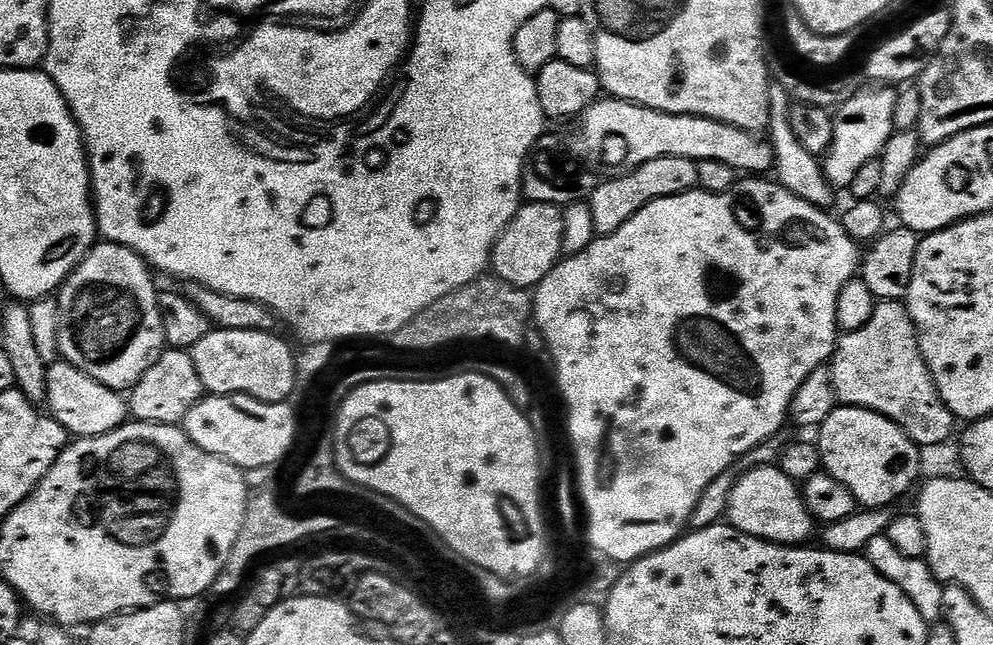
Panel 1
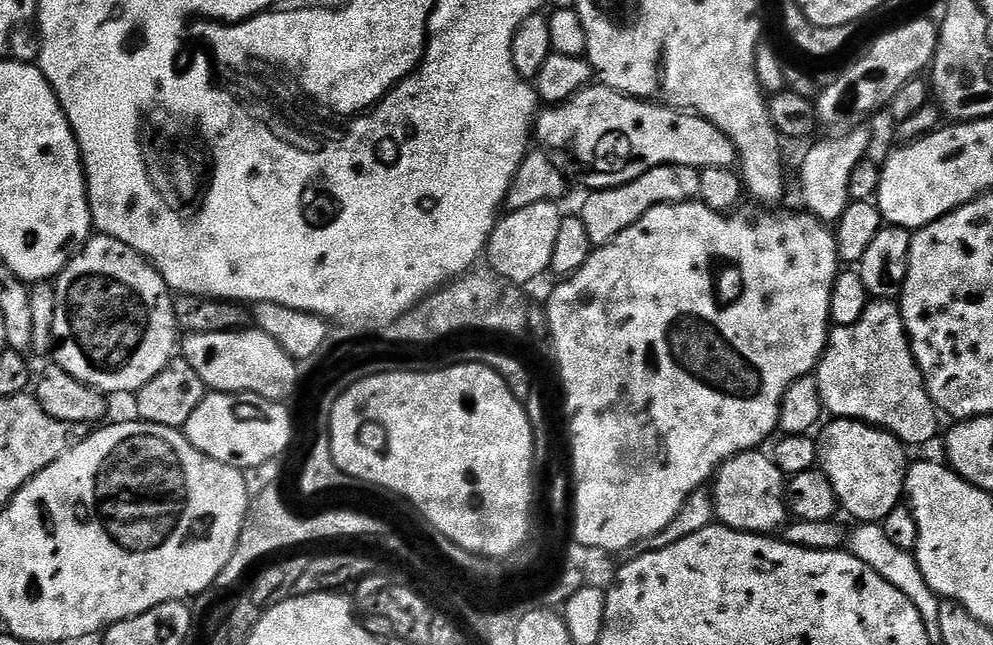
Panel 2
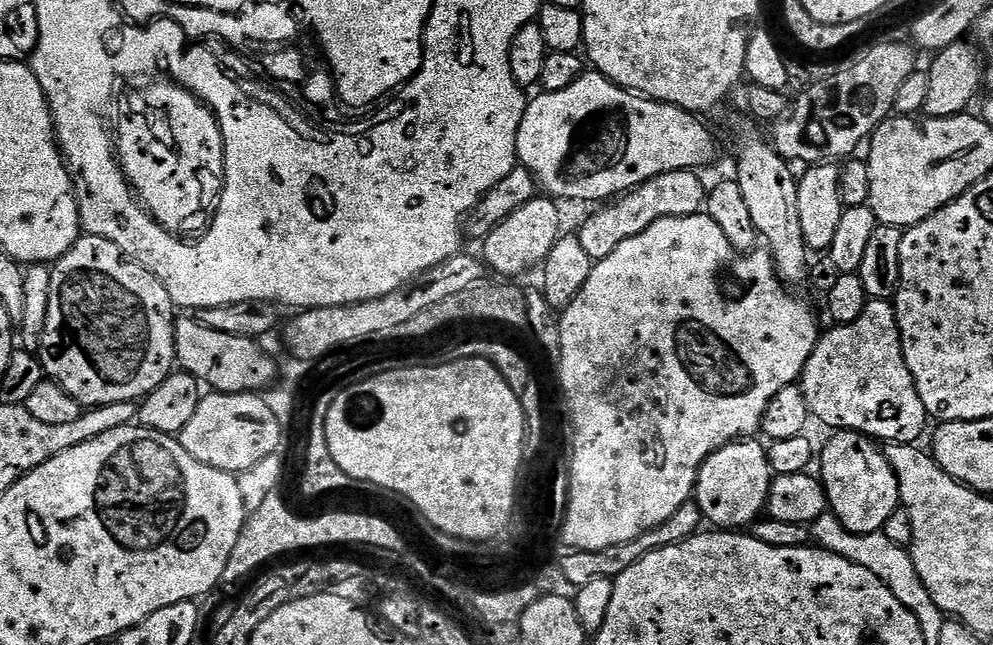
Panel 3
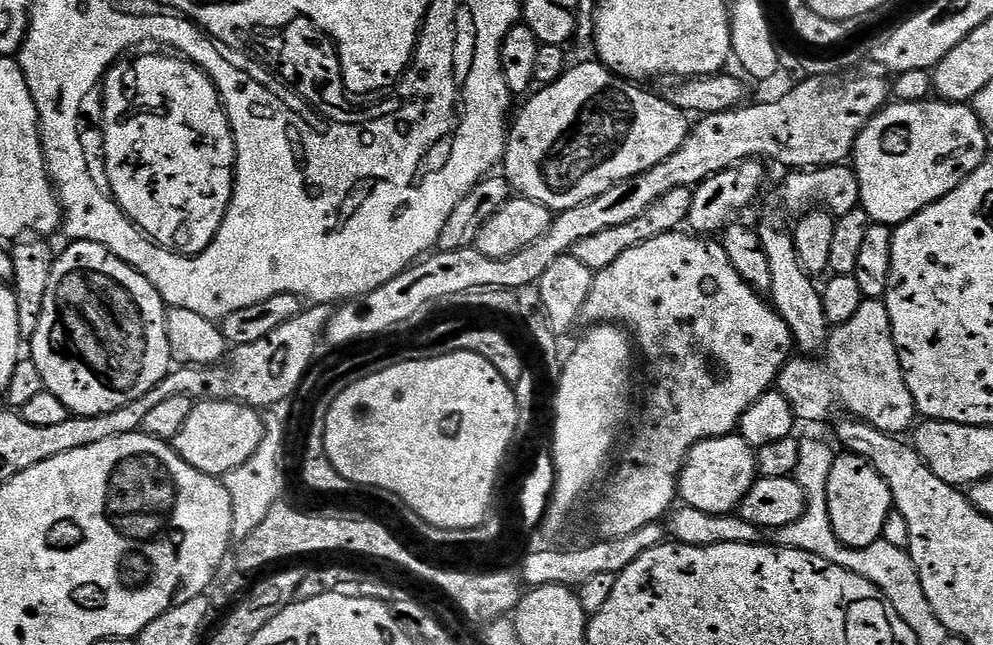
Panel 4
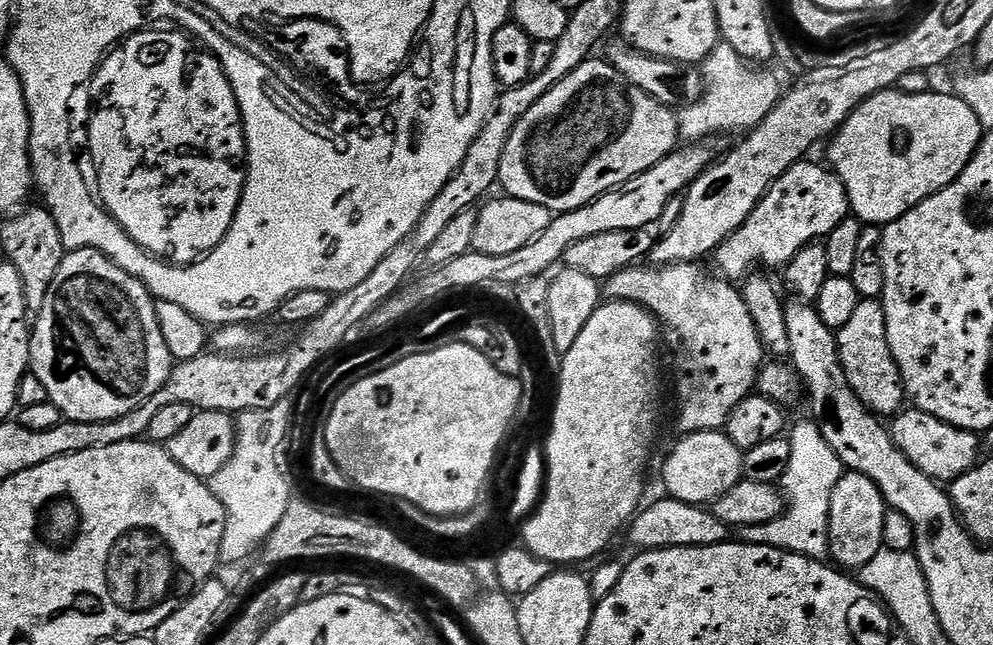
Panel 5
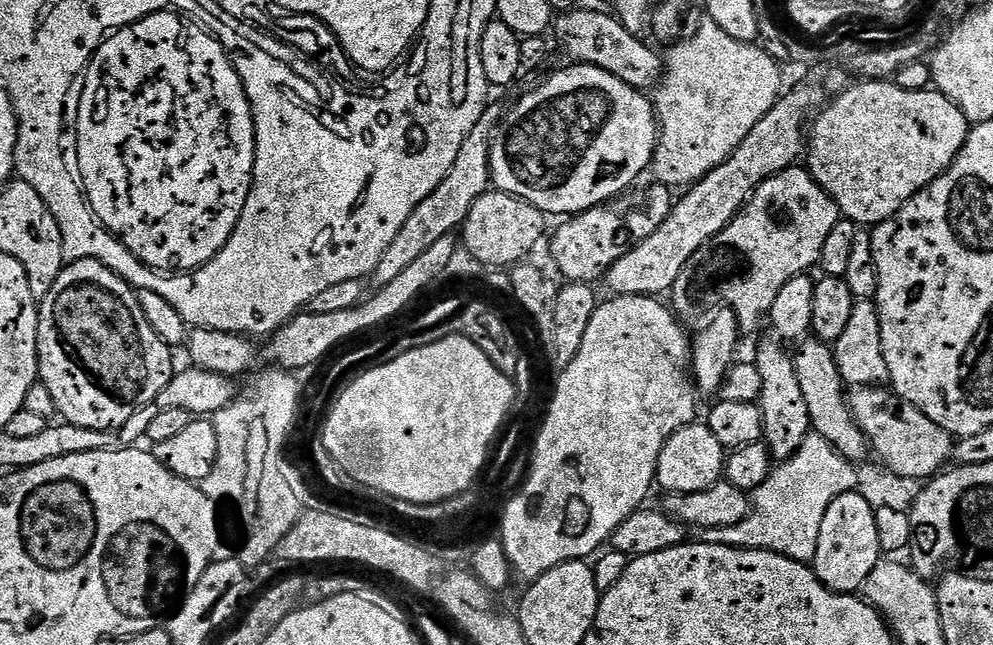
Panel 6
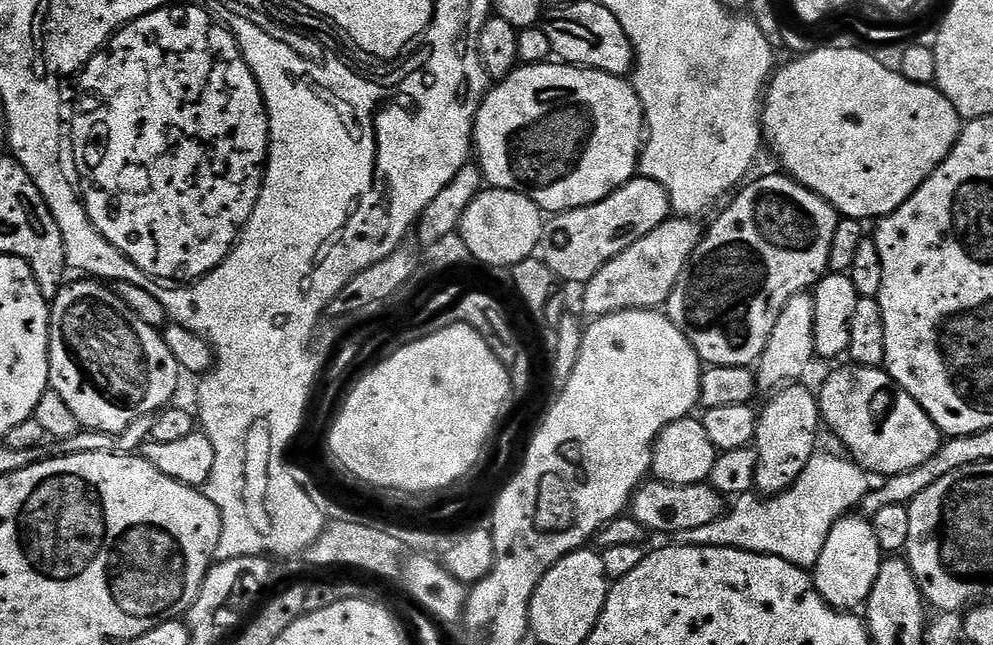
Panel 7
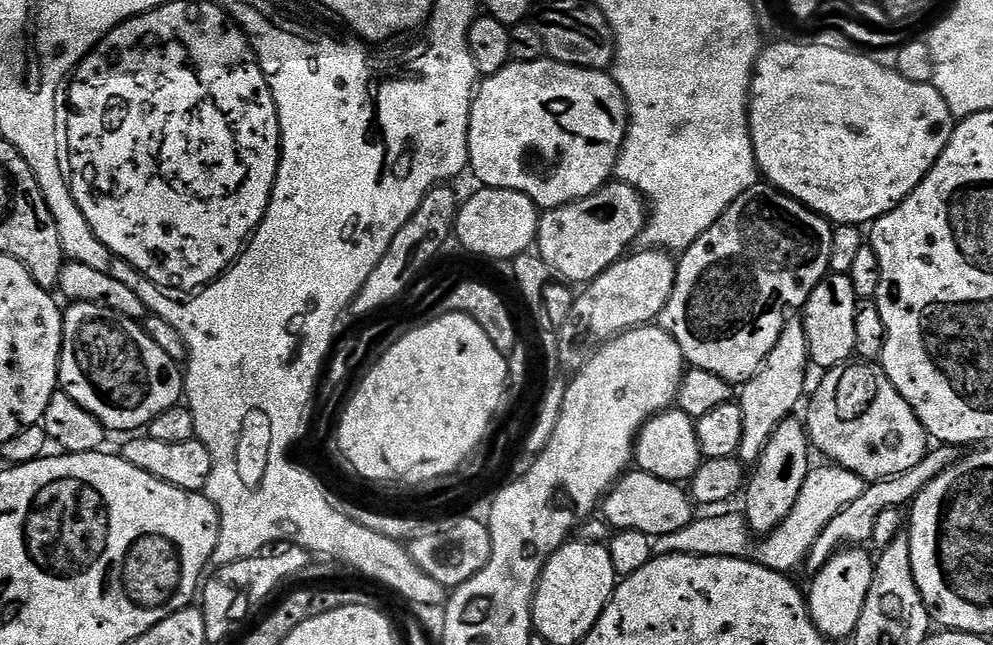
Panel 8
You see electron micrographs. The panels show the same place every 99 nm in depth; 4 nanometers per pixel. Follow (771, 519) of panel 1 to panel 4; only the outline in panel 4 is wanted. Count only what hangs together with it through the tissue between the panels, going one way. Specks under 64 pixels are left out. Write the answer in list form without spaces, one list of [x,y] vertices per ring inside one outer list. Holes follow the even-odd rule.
[[[738,434],[719,436],[698,442],[690,450],[688,461],[680,472],[678,496],[694,510],[726,516],[739,509],[742,498],[746,498],[757,479],[756,449],[751,448]]]

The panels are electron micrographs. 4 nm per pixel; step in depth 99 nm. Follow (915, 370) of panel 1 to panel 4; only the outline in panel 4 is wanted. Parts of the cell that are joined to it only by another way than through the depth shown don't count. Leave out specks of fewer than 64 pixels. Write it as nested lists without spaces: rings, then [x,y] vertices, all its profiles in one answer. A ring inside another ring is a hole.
[[[865,298],[850,322],[835,325],[828,333],[828,344],[819,358],[796,359],[789,359],[781,368],[778,390],[790,402],[797,421],[820,424],[837,404],[844,414],[863,420],[879,432],[904,434],[917,423],[916,403],[902,374],[890,314],[883,299]]]

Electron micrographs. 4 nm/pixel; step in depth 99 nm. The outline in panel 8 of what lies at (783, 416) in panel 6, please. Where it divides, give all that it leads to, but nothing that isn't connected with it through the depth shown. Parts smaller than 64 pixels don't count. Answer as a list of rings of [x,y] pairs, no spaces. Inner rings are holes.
[[[796,419],[783,420],[778,430],[770,434],[770,442],[766,442],[762,454],[751,469],[750,479],[742,493],[742,501],[744,500],[742,515],[748,521],[748,531],[755,535],[757,532],[757,537],[760,538],[775,530],[786,518],[786,514],[794,510],[794,502],[798,502],[802,482],[806,482],[810,471],[808,430],[803,419]]]

